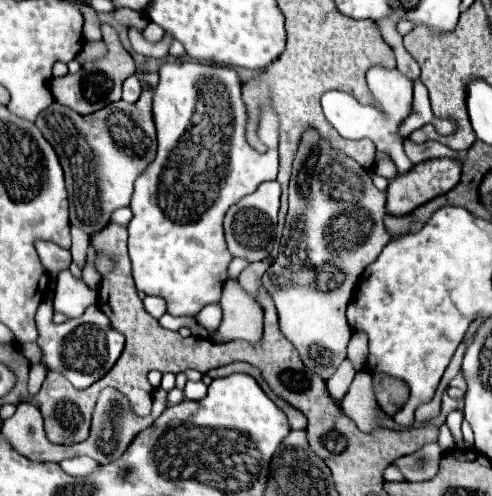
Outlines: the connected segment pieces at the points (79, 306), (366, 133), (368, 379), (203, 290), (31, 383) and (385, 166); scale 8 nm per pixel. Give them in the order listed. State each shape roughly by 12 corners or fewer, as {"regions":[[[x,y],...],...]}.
{"regions":[[[70,269],[58,273],[54,311],[80,317],[98,293]],[[370,67],[368,87],[380,109],[364,109],[348,139],[368,137],[398,173],[412,169],[400,123],[412,111],[412,79]],[[360,371],[342,409],[364,433],[382,427],[372,375]],[[170,59],[136,179],[138,291],[220,301],[230,205],[276,179],[232,67]],[[32,364],[29,371],[28,391],[38,393],[46,367]],[[378,159],[374,171],[392,179],[396,167],[388,159]]]}

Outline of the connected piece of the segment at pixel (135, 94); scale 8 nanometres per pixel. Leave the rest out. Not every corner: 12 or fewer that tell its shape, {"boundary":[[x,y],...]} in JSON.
{"boundary":[[136,75],[124,81],[124,101],[138,101],[142,87]]}

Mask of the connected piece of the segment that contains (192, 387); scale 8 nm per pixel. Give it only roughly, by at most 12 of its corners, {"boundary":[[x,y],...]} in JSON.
{"boundary":[[188,381],[186,399],[200,401],[206,395],[202,381]]}

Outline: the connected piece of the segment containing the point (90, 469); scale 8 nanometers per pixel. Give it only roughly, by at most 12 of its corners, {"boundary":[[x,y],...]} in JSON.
{"boundary":[[90,457],[60,461],[60,467],[74,477],[86,477],[100,465]]}

